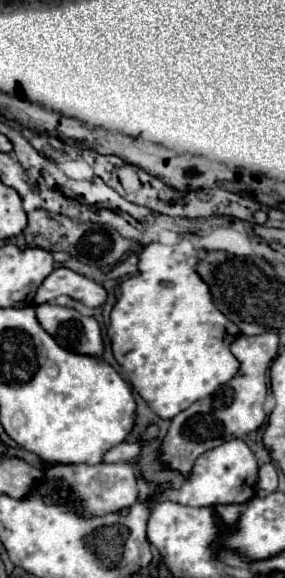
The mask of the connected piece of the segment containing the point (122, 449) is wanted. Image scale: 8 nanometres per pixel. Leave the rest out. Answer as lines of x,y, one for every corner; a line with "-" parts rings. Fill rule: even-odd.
119,443
115,447
111,447
105,453
105,461
125,461
125,463
135,463
139,455
139,445
137,443

